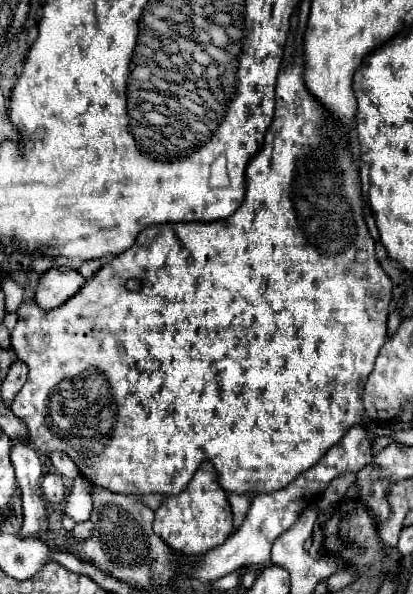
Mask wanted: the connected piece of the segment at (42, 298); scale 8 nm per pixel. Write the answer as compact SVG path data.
M69 265L51 267L37 283L35 303L45 311L55 309L61 303L65 303L69 297L73 297L83 283L85 279L73 267Z

